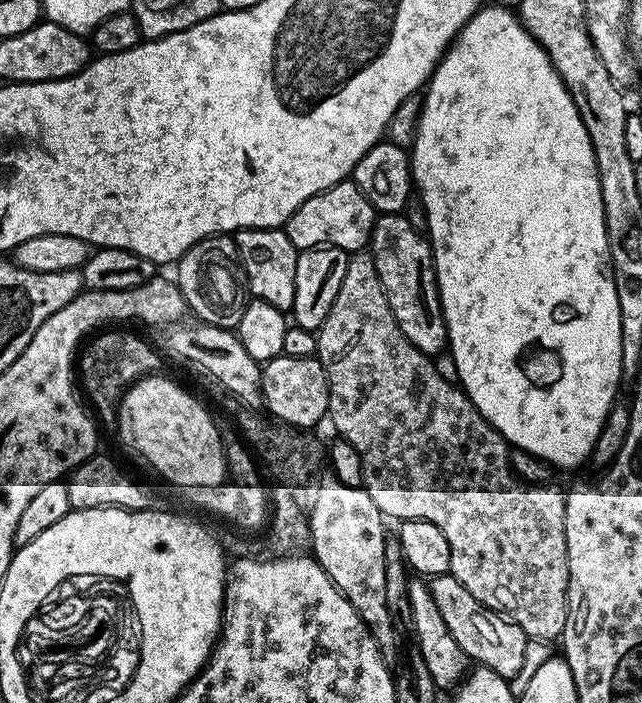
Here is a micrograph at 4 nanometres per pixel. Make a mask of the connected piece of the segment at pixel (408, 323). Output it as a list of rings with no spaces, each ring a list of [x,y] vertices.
[[[404,214],[377,215],[370,251],[382,290],[386,290],[386,302],[390,302],[390,310],[394,310],[398,330],[402,330],[422,354],[435,358],[448,348],[448,331],[442,314],[432,245],[427,235],[421,229],[419,232],[406,217]]]

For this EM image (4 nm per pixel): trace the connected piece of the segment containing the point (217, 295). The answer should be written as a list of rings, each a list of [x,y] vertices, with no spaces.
[[[231,235],[207,236],[202,242],[190,246],[186,254],[175,261],[174,279],[182,290],[185,305],[197,321],[212,324],[215,328],[236,330],[244,313],[244,305],[250,299],[244,278],[240,251]]]

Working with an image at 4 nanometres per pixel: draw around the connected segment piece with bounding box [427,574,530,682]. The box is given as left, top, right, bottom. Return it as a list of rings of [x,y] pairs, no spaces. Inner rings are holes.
[[[451,574],[433,576],[427,585],[442,614],[442,622],[446,622],[446,630],[450,630],[454,642],[458,642],[469,661],[494,670],[503,680],[510,682],[515,678],[518,670],[522,670],[530,637],[514,621],[478,602],[478,598],[474,598],[474,594],[470,594],[470,590],[466,590],[466,586],[462,586],[462,582],[455,580]]]

